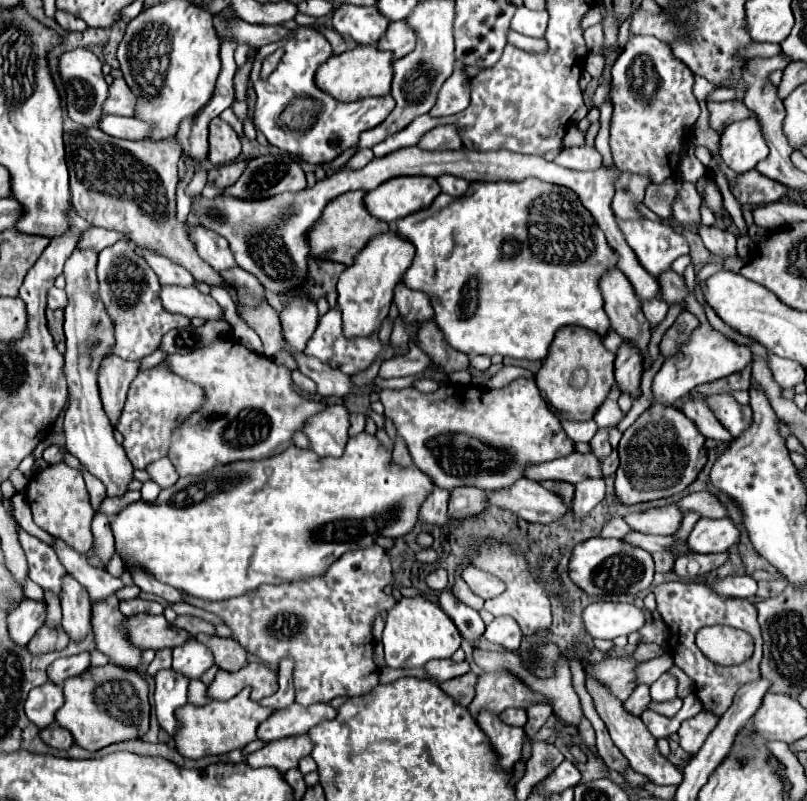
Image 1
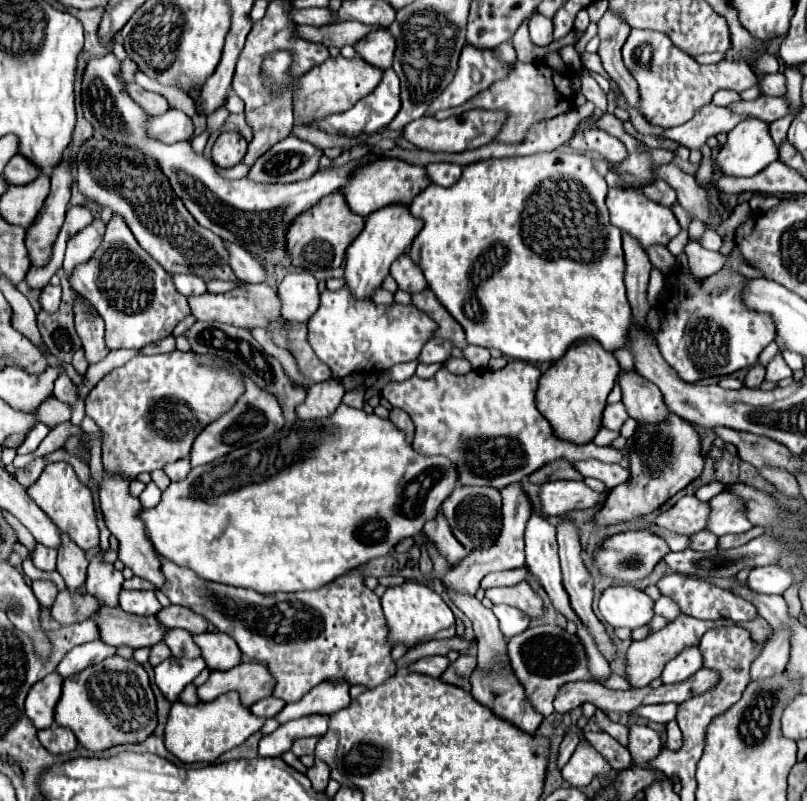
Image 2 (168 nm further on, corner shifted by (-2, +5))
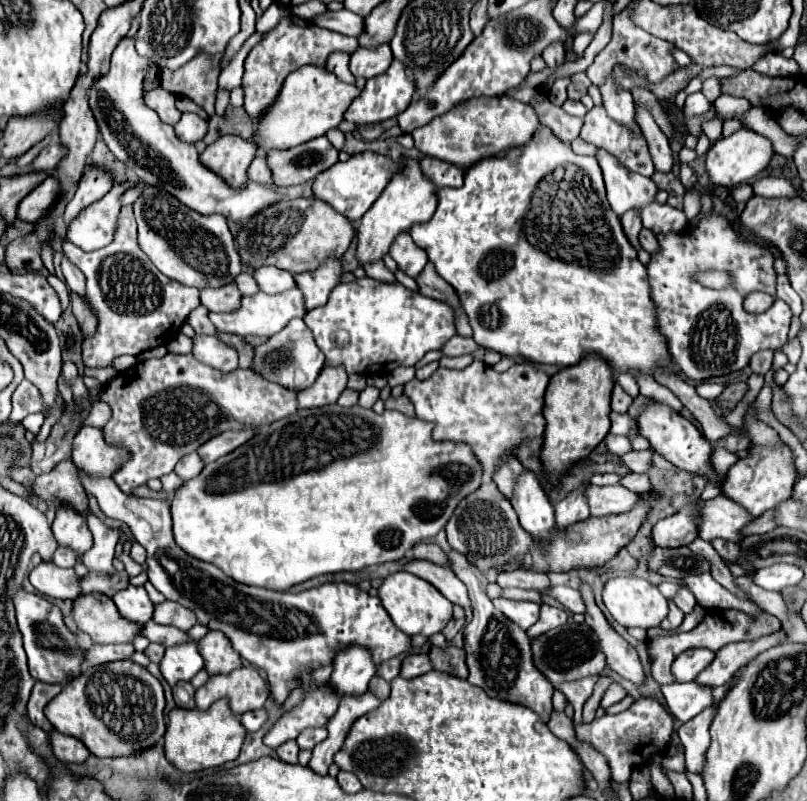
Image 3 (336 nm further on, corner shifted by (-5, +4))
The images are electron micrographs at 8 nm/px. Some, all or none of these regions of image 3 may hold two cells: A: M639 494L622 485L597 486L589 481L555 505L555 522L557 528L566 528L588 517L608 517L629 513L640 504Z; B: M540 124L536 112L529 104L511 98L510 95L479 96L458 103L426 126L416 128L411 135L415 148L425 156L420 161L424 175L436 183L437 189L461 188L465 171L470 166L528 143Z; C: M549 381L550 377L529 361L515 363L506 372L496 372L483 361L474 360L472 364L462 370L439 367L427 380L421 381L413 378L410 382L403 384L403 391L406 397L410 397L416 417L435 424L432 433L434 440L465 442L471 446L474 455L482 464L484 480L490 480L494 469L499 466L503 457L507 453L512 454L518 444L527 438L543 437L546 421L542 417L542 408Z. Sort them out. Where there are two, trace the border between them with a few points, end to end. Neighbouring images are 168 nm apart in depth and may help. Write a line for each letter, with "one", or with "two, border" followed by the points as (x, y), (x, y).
A: two, border (590, 484), (585, 489), (585, 497), (591, 516)
B: two, border (425, 156), (443, 159), (446, 162), (461, 167), (464, 171)
C: one

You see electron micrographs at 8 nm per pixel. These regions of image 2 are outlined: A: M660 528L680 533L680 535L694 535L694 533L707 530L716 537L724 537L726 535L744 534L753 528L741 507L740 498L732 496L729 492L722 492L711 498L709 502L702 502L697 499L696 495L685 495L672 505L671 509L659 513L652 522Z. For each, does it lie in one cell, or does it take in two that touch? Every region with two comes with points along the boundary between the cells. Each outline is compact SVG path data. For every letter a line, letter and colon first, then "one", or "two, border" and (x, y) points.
A: two, border (708, 502), (707, 507), (709, 510), (705, 523), (706, 529)

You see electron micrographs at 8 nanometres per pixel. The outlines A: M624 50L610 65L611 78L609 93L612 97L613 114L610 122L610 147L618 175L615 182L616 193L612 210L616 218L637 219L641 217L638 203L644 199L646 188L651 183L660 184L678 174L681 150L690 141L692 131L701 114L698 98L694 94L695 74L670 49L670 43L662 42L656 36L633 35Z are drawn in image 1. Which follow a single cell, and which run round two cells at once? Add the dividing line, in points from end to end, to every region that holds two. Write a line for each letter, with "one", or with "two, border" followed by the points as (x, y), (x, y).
A: two, border (618, 171), (625, 170), (640, 173), (646, 175), (652, 182)

